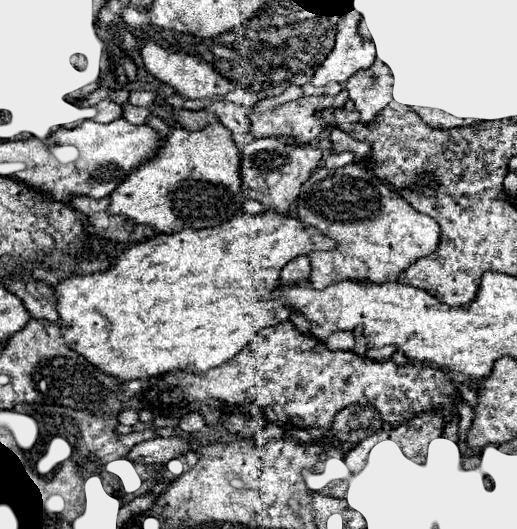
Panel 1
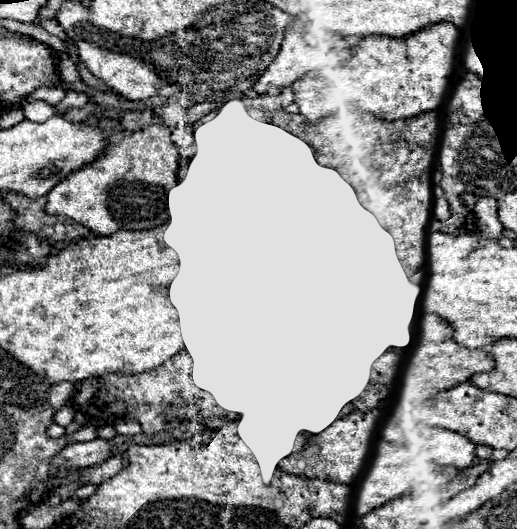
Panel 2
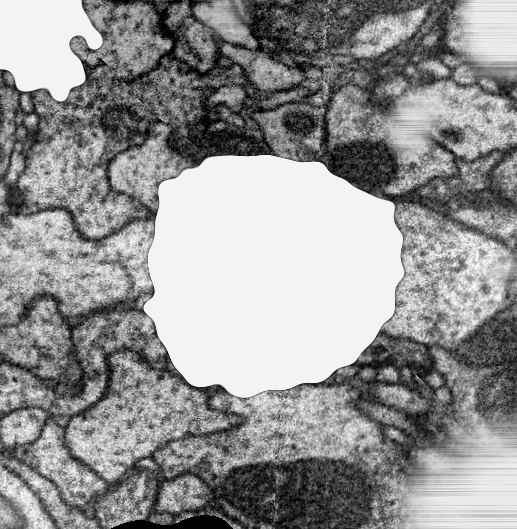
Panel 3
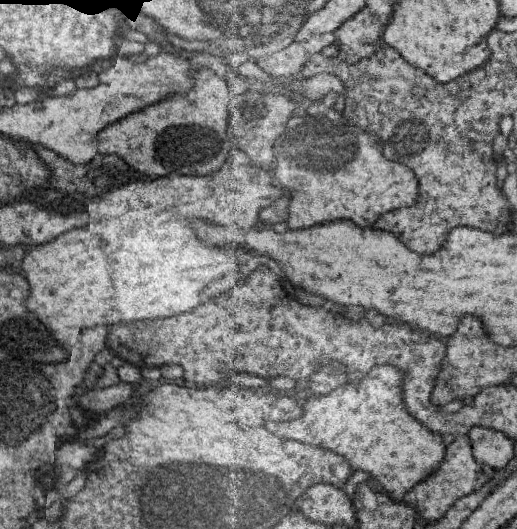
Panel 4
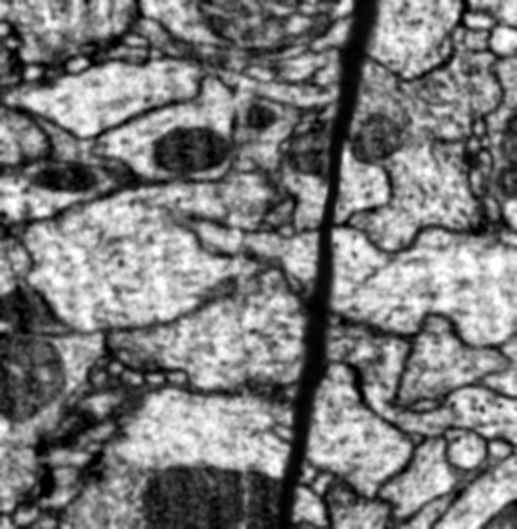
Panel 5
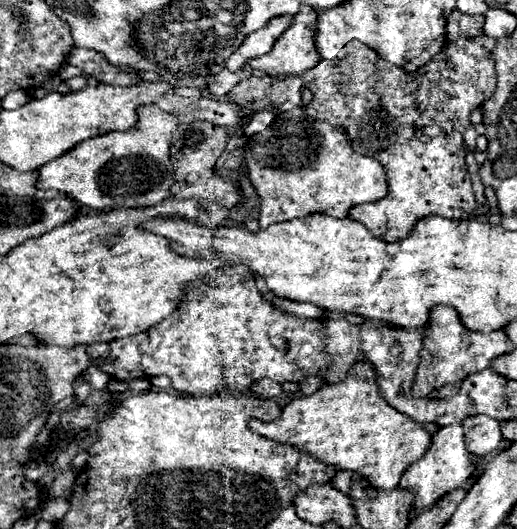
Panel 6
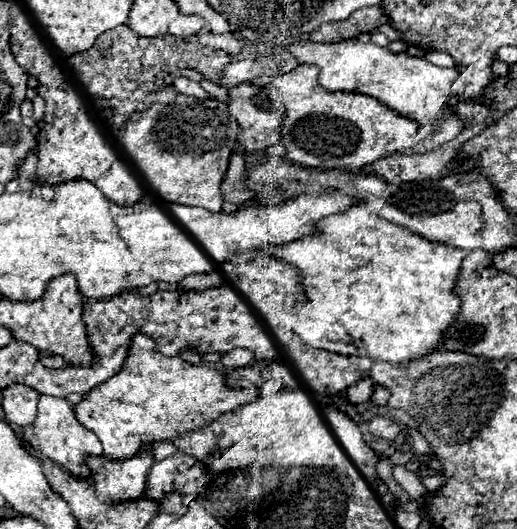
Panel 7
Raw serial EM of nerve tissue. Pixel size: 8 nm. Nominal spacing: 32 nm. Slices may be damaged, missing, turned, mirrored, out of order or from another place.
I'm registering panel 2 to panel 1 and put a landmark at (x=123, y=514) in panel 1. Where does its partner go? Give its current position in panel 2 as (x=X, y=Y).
(x=56, y=515)

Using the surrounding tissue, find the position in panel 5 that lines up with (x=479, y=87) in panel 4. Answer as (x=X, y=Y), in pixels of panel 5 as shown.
(x=447, y=86)

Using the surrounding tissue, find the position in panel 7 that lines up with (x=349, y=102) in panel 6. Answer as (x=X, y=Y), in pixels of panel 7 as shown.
(x=123, y=90)

